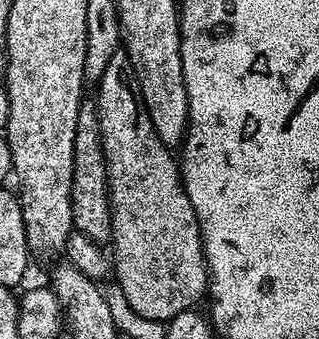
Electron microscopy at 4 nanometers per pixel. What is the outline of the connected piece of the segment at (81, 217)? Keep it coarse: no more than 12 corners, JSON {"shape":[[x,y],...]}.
{"shape":[[96,102],[73,139],[74,232],[111,240],[111,198]]}

